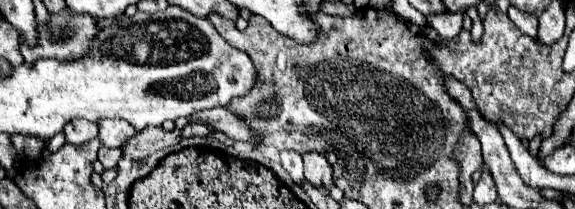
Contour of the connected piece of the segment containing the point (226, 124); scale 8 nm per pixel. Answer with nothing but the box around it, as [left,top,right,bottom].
[188,108,256,142]

